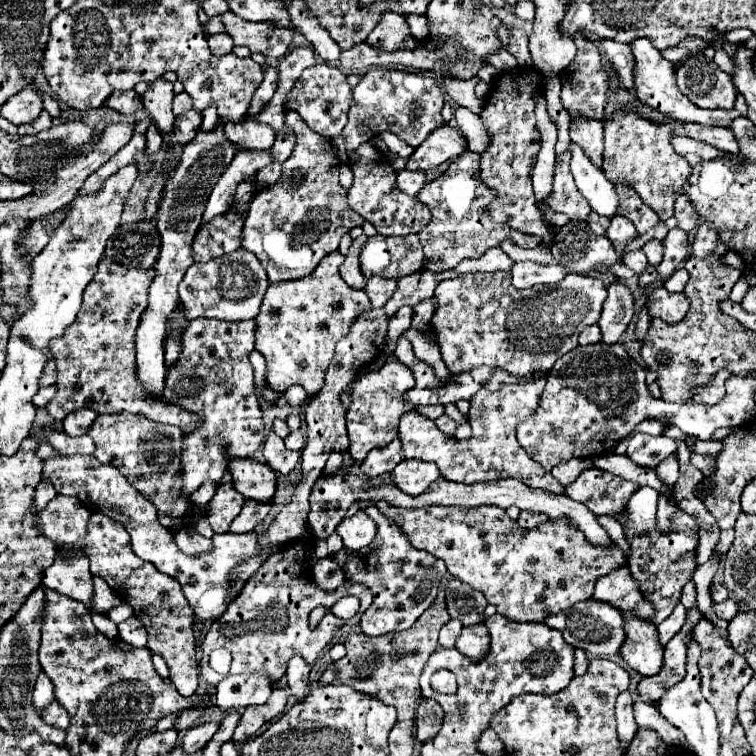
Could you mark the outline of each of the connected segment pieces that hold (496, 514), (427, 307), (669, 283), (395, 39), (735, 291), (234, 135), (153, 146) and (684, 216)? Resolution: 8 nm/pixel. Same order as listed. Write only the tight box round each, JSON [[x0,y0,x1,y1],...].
[[375,501,627,621],[413,299,435,331],[665,269,687,293],[367,13,415,51],[729,275,749,303],[223,119,275,149],[145,125,163,151],[675,195,699,233]]

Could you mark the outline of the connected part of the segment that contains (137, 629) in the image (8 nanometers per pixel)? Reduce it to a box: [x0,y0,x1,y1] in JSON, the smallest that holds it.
[119,617,147,647]

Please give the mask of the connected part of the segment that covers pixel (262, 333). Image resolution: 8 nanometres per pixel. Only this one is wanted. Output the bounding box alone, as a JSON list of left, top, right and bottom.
[255,251,371,397]

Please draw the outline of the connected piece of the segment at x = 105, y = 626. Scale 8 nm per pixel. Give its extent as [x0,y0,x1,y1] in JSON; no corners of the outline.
[93,613,117,637]

